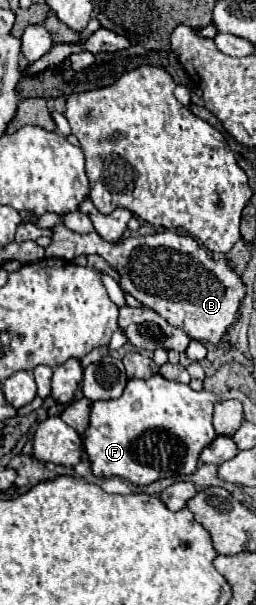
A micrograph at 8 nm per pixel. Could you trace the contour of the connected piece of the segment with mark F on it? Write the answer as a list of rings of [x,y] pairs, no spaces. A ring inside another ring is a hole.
[[[154,374],[148,380],[128,380],[124,394],[118,400],[98,400],[90,408],[90,426],[84,434],[84,446],[90,458],[90,468],[98,478],[120,476],[132,484],[146,486],[162,478],[186,476],[196,470],[198,456],[204,446],[208,446],[214,438],[212,426],[212,410],[216,404],[216,396],[208,390],[194,392],[188,384],[170,382],[160,374]]]

